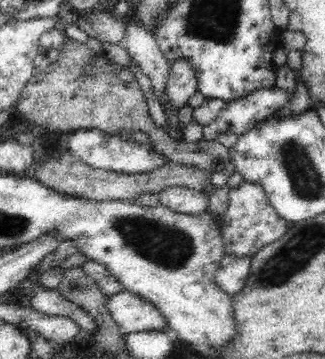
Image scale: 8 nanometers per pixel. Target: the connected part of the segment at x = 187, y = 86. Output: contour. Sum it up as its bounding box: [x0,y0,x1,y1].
[165,58,198,110]

